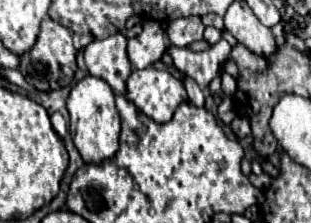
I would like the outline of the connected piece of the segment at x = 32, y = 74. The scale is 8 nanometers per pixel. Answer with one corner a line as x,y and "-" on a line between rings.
46,16
42,20
36,44
28,52
20,54
18,58
20,58
18,70
22,72
28,84
32,84
36,90
42,90
42,92
60,90
72,82
76,72
76,48
72,44
72,32

